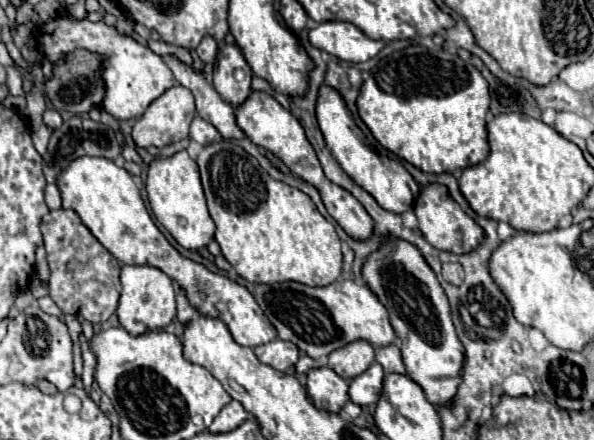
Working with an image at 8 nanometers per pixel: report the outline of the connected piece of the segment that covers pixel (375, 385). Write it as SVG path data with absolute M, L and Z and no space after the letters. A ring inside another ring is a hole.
M374 362L362 376L356 376L350 382L350 400L358 406L368 406L368 404L376 404L380 394L382 394L382 386L384 386L384 368Z

